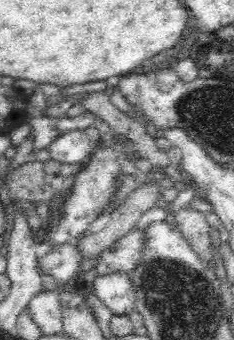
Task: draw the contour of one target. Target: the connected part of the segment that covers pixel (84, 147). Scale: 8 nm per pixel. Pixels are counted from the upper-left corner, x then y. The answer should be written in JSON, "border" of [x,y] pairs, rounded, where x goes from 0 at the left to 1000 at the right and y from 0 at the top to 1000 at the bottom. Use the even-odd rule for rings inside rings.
{"border":[[[321,379],[278,385],[235,403],[222,421],[201,429],[201,441],[231,474],[338,488],[385,450],[389,432],[393,418],[363,385]]]}

